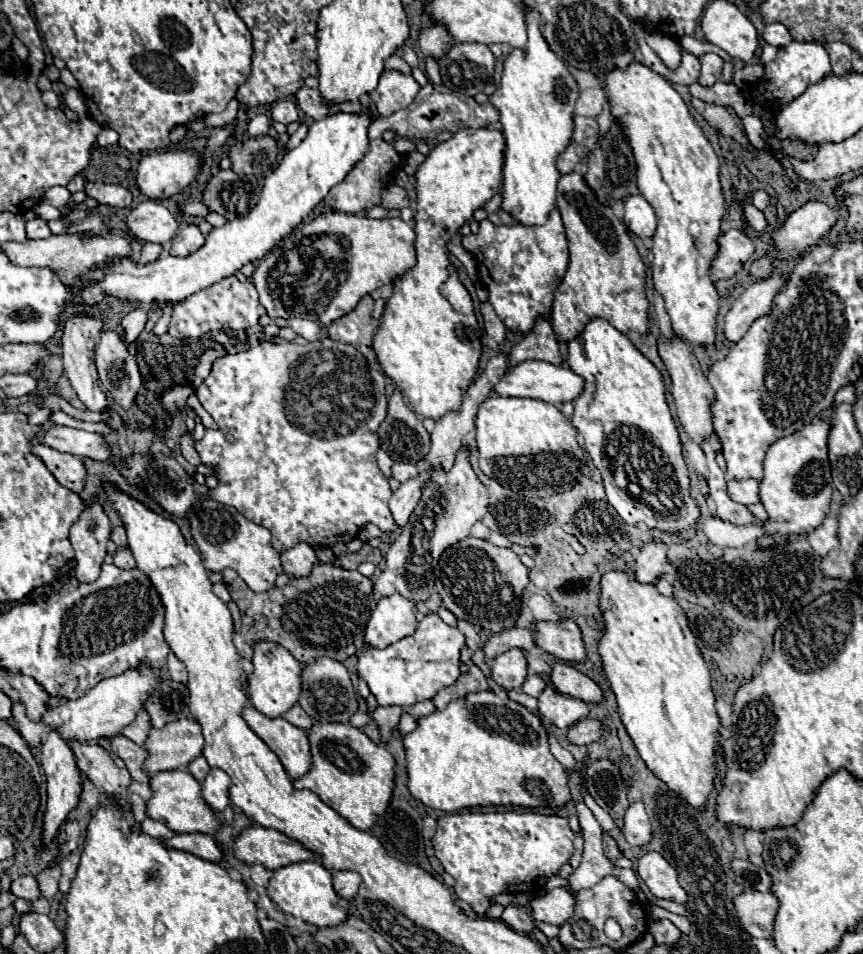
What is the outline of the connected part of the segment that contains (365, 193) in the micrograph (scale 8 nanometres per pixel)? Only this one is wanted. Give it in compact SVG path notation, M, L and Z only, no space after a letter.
M374 139L370 143L370 151L368 155L356 163L352 167L352 171L340 181L336 183L336 187L332 187L332 191L326 195L326 203L334 209L334 211L342 211L342 213L364 213L368 209L372 209L374 205L380 205L380 193L386 185L386 171L396 171L398 167L402 167L404 159L402 155L392 147L392 143L386 143L384 139Z

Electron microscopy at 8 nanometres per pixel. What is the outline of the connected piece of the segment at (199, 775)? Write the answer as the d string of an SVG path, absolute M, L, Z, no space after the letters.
M200 755L200 757L196 757L190 765L188 765L188 771L202 783L204 781L204 777L208 775L208 771L210 771L210 767L208 767L208 761Z

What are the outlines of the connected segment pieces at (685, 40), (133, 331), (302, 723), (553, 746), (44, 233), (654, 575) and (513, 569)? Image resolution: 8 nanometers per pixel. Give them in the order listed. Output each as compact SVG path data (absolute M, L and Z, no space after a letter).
M682 37L680 39L680 47L686 51L686 53L690 53L690 55L694 55L694 57L702 57L704 53L718 53L724 61L730 61L732 63L732 57L728 55L728 53L724 53L720 47L716 47L716 45L712 45L712 43L702 43L702 41L698 41L696 37Z
M134 309L130 311L124 319L122 319L122 329L124 329L124 337L128 343L132 343L134 339L138 339L138 335L142 333L146 325L146 311L144 309Z
M296 703L288 713L284 713L282 717L284 717L286 721L290 721L292 725L300 727L300 729L306 729L306 731L308 731L308 729L312 727L312 719L304 713L304 709L302 709L298 703Z
M544 725L546 727L546 731L548 731L548 739L550 743L550 751L556 757L556 759L564 766L567 770L575 770L576 769L576 761L572 754L566 750L562 749L562 747L559 745L557 739L551 732L549 731L549 727Z
M32 219L26 223L26 233L30 239L44 239L50 235L50 229L44 219Z
M648 543L642 547L638 561L634 563L634 575L640 583L654 583L666 565L666 545L664 543Z
M466 537L442 553L434 577L444 607L458 619L488 631L504 631L516 625L522 611L522 593L528 585L528 567L512 549L496 547L484 539Z

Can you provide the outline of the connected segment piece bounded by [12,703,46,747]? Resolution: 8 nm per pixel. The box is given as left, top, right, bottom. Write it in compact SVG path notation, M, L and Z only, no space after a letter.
M12 703L12 719L14 719L14 725L16 725L16 729L20 731L20 735L28 741L28 745L40 747L40 743L42 743L42 739L44 739L46 727L42 727L42 725L36 723L36 721L30 721L30 719L26 717L24 703Z

